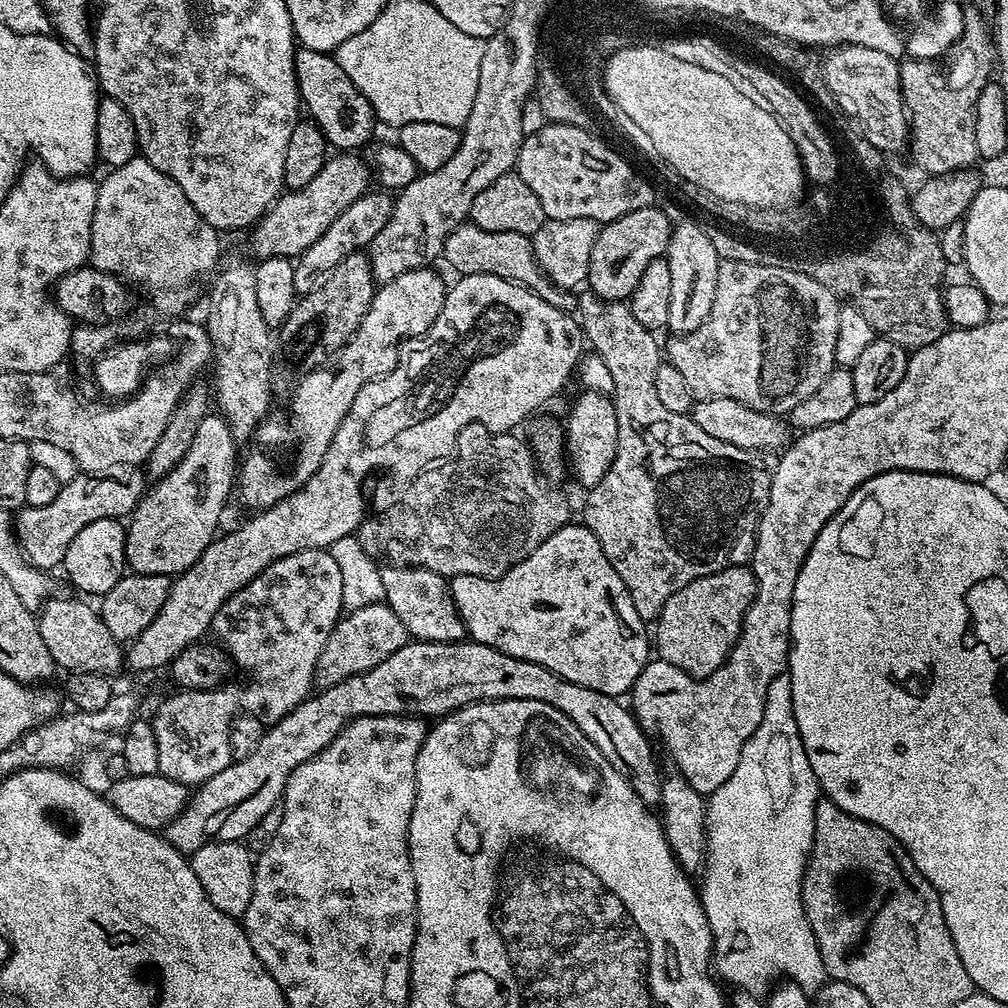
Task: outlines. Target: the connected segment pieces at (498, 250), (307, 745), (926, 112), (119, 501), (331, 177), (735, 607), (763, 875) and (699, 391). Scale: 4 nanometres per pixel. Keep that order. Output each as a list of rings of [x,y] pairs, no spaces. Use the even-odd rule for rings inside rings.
[[[465,222],[447,236],[442,253],[457,275],[494,274],[495,277],[513,280],[538,294],[544,302],[564,311],[573,311],[576,306],[575,295],[565,288],[558,287],[537,264],[532,252],[531,237],[509,231],[484,231],[476,224]]]
[[[471,638],[453,640],[452,643],[434,642],[433,640],[413,639],[402,650],[390,654],[386,662],[378,662],[370,670],[362,674],[354,674],[346,678],[346,682],[338,682],[338,686],[325,688],[309,695],[290,714],[286,714],[265,731],[262,742],[244,760],[233,760],[226,770],[214,774],[205,784],[199,785],[189,795],[188,805],[168,824],[166,838],[178,851],[185,854],[196,852],[206,846],[211,840],[243,841],[250,830],[258,826],[275,803],[281,802],[284,787],[290,774],[302,762],[314,758],[323,748],[330,746],[334,738],[344,729],[345,724],[356,720],[359,716],[419,716],[421,718],[443,718],[450,712],[465,708],[467,704],[483,704],[490,700],[530,700],[533,705],[549,704],[557,708],[559,715],[565,721],[571,722],[576,731],[587,743],[598,746],[600,754],[628,779],[628,783],[637,797],[649,806],[659,805],[662,771],[656,765],[656,756],[648,745],[646,735],[635,716],[627,707],[620,705],[621,701],[614,696],[607,696],[598,690],[590,690],[586,686],[578,686],[574,682],[566,682],[558,674],[546,670],[546,666],[538,666],[538,662],[526,662],[522,658],[514,658],[510,654],[502,654],[502,650],[494,650],[490,646],[480,644]]]
[[[975,6],[964,8],[964,32],[942,62],[908,58],[900,64],[900,89],[910,117],[912,160],[928,176],[971,168],[980,156],[978,142],[974,142],[978,94],[993,79],[997,63],[994,36],[989,25],[984,25],[984,16]]]
[[[124,474],[78,475],[68,484],[60,486],[58,498],[54,498],[54,502],[37,508],[25,506],[15,513],[16,540],[20,543],[24,556],[35,568],[59,569],[64,562],[66,546],[74,542],[82,526],[90,526],[90,522],[98,522],[98,518],[120,520],[131,517],[132,511],[144,497],[145,477],[120,475]]]
[[[341,151],[339,154],[329,155],[324,161],[318,175],[306,182],[306,186],[285,191],[280,199],[256,221],[251,229],[252,252],[257,261],[266,258],[300,257],[307,248],[314,246],[326,229],[350,202],[358,202],[365,192],[369,191],[370,180],[369,161],[363,160],[355,151]]]
[[[735,564],[733,568],[724,568],[714,574],[706,574],[702,578],[694,578],[678,594],[670,594],[666,606],[662,606],[660,615],[654,621],[654,648],[659,659],[678,666],[686,674],[703,678],[714,674],[714,670],[723,668],[729,663],[732,648],[738,642],[740,631],[746,618],[746,610],[756,593],[756,579],[751,567]]]
[[[787,674],[768,680],[766,684],[766,706],[762,714],[762,722],[758,730],[746,742],[742,750],[742,758],[738,758],[738,770],[726,778],[726,782],[715,785],[711,789],[712,797],[706,800],[704,814],[704,839],[706,841],[706,859],[702,865],[704,872],[704,888],[699,889],[698,895],[704,906],[704,913],[708,916],[708,925],[712,927],[714,941],[714,968],[721,972],[728,980],[733,980],[737,989],[747,992],[751,997],[763,1001],[770,993],[774,982],[787,978],[791,983],[797,984],[805,990],[819,990],[824,987],[829,979],[829,974],[824,969],[822,954],[818,950],[818,942],[814,938],[814,930],[808,921],[804,909],[804,871],[808,865],[808,857],[812,855],[814,842],[814,818],[816,817],[816,804],[822,798],[820,783],[816,781],[814,770],[810,766],[810,758],[806,758],[806,750],[802,746],[802,738],[798,734],[798,722],[794,718],[794,698],[792,697],[792,679]]]
[[[721,260],[718,270],[718,290],[714,294],[714,306],[710,310],[706,322],[702,322],[702,326],[698,326],[698,330],[693,332],[673,335],[672,341],[666,344],[667,363],[678,366],[678,370],[684,375],[690,386],[693,397],[702,400],[734,398],[734,402],[742,402],[759,412],[771,412],[773,416],[783,417],[785,414],[791,414],[794,406],[798,406],[798,402],[802,402],[802,398],[814,394],[814,390],[818,390],[818,386],[822,386],[822,382],[832,373],[833,368],[837,367],[834,342],[838,340],[838,314],[842,307],[841,301],[837,300],[834,294],[830,294],[830,290],[826,290],[826,286],[822,286],[822,282],[814,282],[814,278],[810,278],[802,270],[796,269],[795,272],[792,268],[779,268],[778,264],[776,262],[751,264],[737,260]]]

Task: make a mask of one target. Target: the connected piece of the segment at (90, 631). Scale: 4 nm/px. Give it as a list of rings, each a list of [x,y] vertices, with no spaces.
[[[75,595],[58,596],[49,598],[38,613],[42,642],[46,642],[46,650],[50,650],[53,665],[60,667],[61,664],[68,668],[69,673],[100,672],[106,677],[111,677],[112,672],[125,667],[125,649],[121,641],[116,640],[110,630],[106,630],[106,622],[99,611],[93,605],[91,608],[87,599],[77,598]]]

